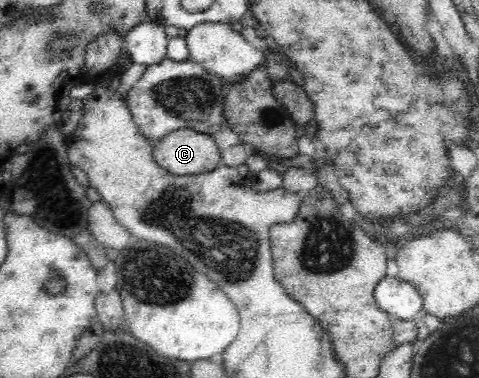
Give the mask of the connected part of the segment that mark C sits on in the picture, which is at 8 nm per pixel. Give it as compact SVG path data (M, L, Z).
M180 129L153 146L160 168L176 176L208 174L221 164L221 151L209 134Z

